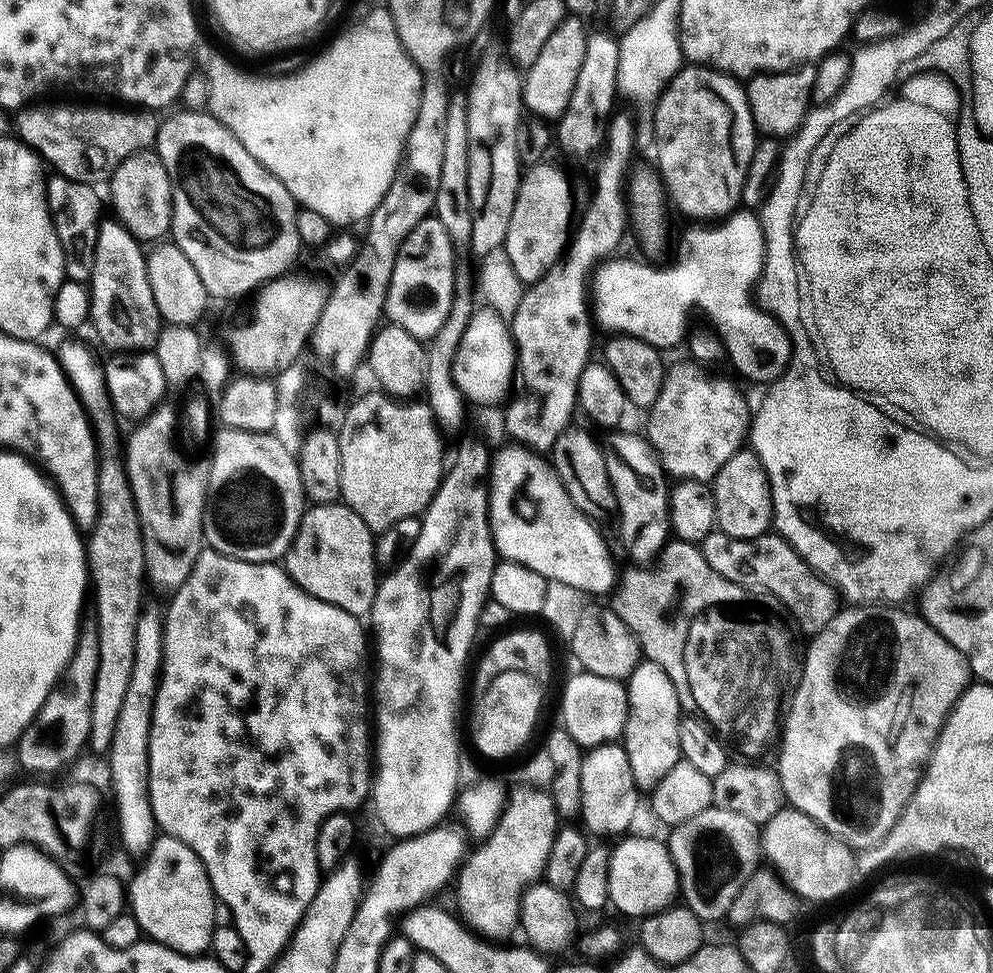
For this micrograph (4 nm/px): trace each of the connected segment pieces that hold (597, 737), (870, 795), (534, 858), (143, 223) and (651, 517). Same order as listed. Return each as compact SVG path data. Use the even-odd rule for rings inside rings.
M577 671L577 676L568 680L564 688L564 721L562 727L567 731L574 742L580 744L584 750L597 748L599 744L610 744L619 741L624 735L626 718L628 717L628 689L621 681L602 678L593 672Z
M864 602L859 606L841 607L834 619L807 641L808 653L804 656L804 669L800 672L800 681L796 684L796 693L793 694L792 701L789 704L787 701L788 717L785 720L783 717L782 720L778 771L784 787L785 801L802 814L806 814L816 824L822 825L829 834L838 837L853 850L873 848L896 825L898 818L904 813L905 806L916 793L920 780L924 777L924 769L932 759L932 749L936 747L936 740L940 737L944 723L948 721L948 715L956 707L963 692L970 687L968 659L957 648L950 646L950 642L946 642L946 638L942 638L942 634L938 634L934 626L926 623L923 616L915 611L903 612L900 608L903 607L879 602Z
M536 791L540 792L516 792L513 796L511 793L510 799L505 803L504 813L500 815L500 821L496 823L488 839L477 847L480 849L472 857L469 855L463 861L458 872L460 882L456 898L459 917L468 928L490 940L506 937L515 925L519 925L523 895L543 877L546 858L550 858L550 846L558 831L555 804L547 791Z
M155 151L136 152L127 157L114 170L110 186L115 219L130 235L141 242L156 242L169 235L172 227L172 183L162 158Z
M612 430L607 433L608 441L603 441L602 451L606 462L606 474L610 474L612 489L616 495L616 511L620 520L620 540L624 548L633 556L633 561L650 562L663 551L670 539L670 525L668 523L668 493L669 481L666 479L664 467L652 445L643 435L635 436L632 432Z

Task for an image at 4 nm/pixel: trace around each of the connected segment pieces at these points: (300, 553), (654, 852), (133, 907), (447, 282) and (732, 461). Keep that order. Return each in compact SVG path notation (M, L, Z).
M312 504L301 518L296 537L282 564L292 581L314 598L322 598L322 602L330 602L357 618L367 617L371 613L378 587L376 541L366 522L362 522L362 518L358 518L358 514L354 514L347 504Z
M625 835L616 850L614 848L611 851L608 899L611 907L616 907L618 911L643 918L653 916L663 908L671 908L677 903L680 879L672 855L668 853L668 845L663 839L632 835Z
M160 834L143 864L140 873L126 888L126 900L132 916L138 918L141 933L186 956L199 957L207 953L212 946L212 932L218 927L218 901L198 854L194 854L186 842Z
M429 218L418 222L398 250L394 274L390 274L390 286L386 290L383 315L414 338L422 342L431 340L438 330L442 330L446 314L450 314L452 295L456 293L456 256L457 249L453 248L450 234L446 234L446 226L442 226L440 220Z
M751 450L735 452L718 470L711 485L716 497L716 528L739 540L753 540L773 527L772 487L762 462Z

